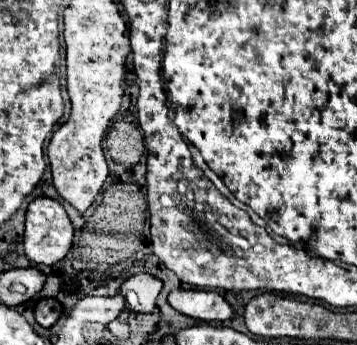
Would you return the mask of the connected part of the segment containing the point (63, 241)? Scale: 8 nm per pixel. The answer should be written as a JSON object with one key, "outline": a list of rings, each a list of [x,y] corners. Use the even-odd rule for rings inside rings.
{"outline":[[[39,197],[35,201],[31,201],[29,209],[27,209],[27,223],[25,223],[25,255],[31,263],[35,265],[55,265],[59,263],[67,251],[73,245],[73,225],[69,221],[69,215],[65,213],[65,209],[47,197]]]}

